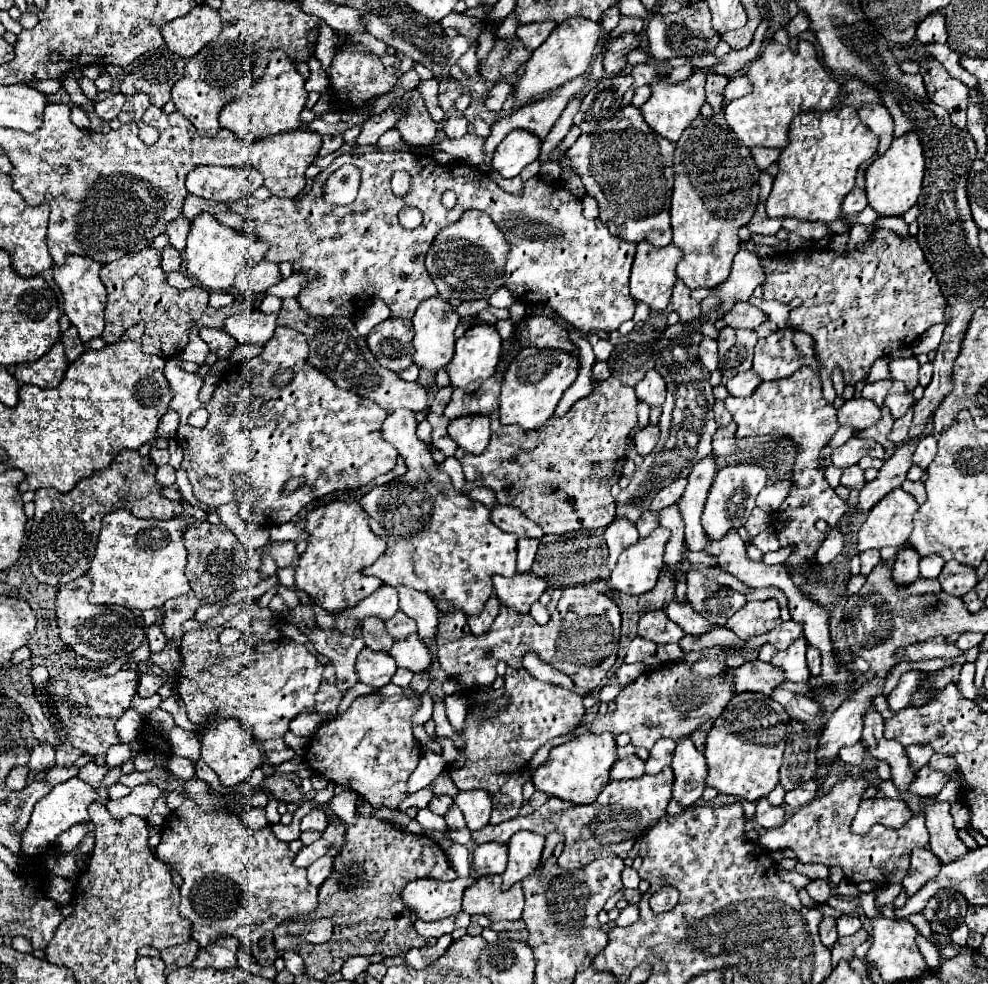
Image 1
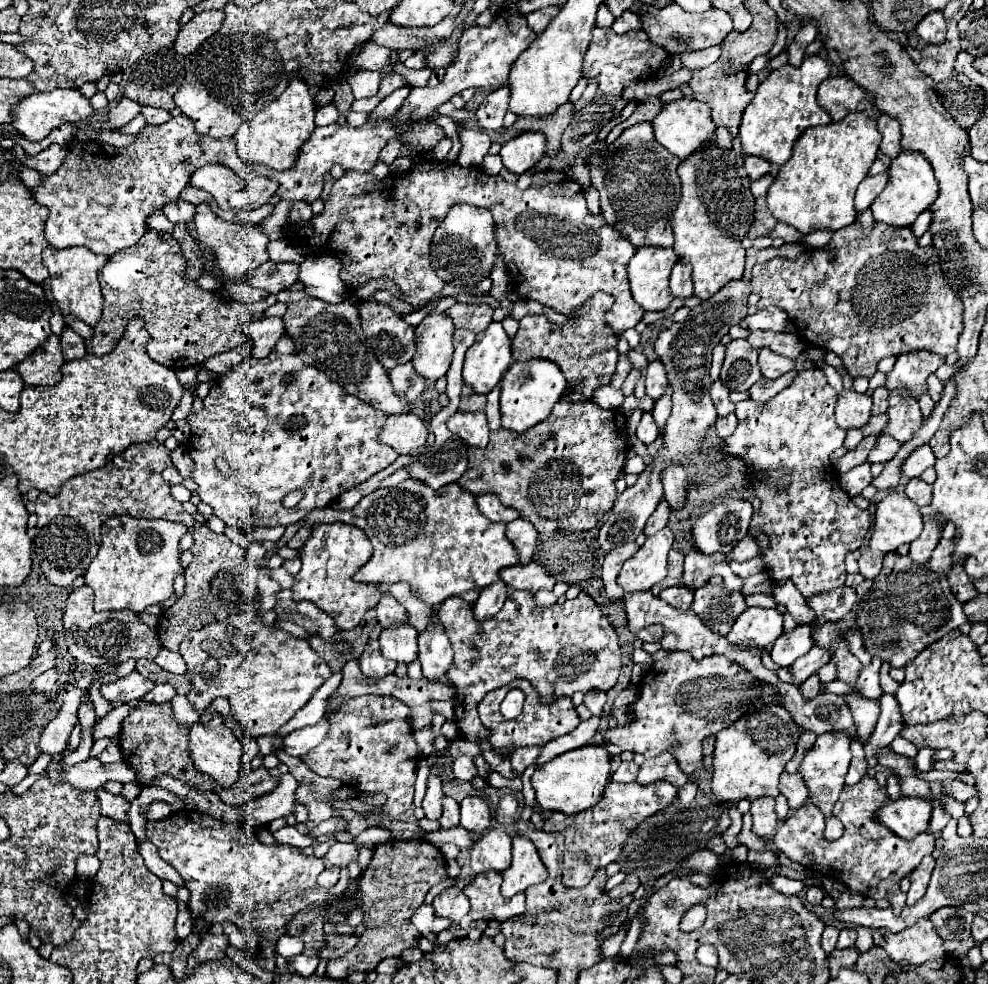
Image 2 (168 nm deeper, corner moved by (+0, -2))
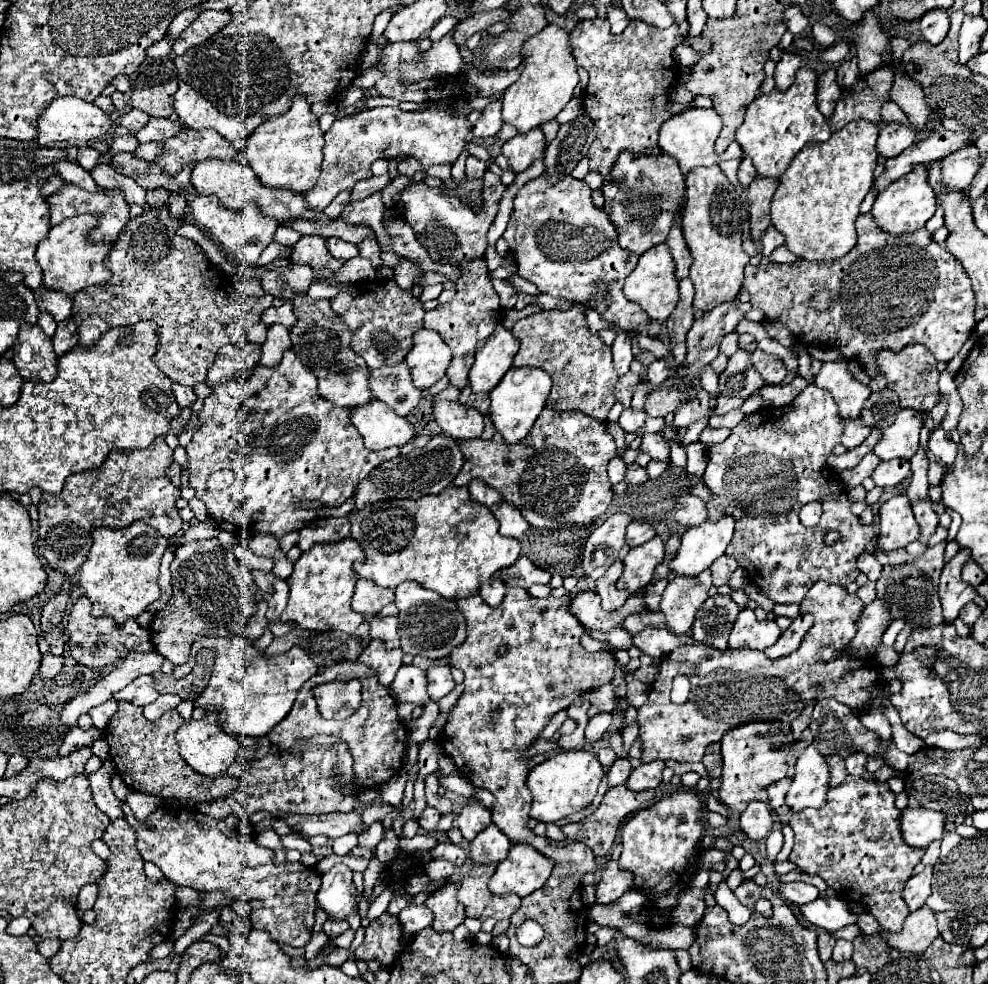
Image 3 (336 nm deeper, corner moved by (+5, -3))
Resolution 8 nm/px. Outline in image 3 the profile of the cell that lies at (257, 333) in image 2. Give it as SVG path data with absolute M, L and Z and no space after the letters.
M271 325L267 333L267 341L263 343L263 355L261 355L261 365L265 367L277 367L283 359L283 353L291 349L291 339L289 339L289 329L285 325Z

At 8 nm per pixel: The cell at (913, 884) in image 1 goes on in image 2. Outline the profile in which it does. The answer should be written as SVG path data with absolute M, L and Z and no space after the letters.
M926 856L926 858L920 862L920 866L910 872L910 890L908 890L908 894L906 894L906 896L908 896L908 900L906 900L908 906L912 906L914 902L918 902L918 900L924 896L932 870L934 870L934 858L932 858L932 856Z

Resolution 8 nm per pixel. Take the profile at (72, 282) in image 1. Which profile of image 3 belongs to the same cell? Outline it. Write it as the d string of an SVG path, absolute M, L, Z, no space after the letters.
M83 213L71 219L61 221L59 225L53 225L47 237L37 245L35 259L43 269L43 285L49 289L57 289L73 297L77 291L89 287L89 285L99 285L105 283L111 273L105 267L105 257L113 245L109 243L93 243L89 239L91 229L97 225L97 215L93 213Z

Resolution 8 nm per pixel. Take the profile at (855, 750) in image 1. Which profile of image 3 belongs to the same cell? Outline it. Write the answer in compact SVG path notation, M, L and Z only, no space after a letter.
M831 755L827 757L827 765L829 765L829 787L837 787L845 781L845 761L839 755Z

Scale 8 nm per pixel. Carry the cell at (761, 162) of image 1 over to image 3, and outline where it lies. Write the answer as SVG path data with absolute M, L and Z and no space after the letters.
M743 157L741 165L739 165L739 171L737 171L737 177L739 177L739 183L743 187L747 187L757 177L757 171L753 169L753 163L749 161L749 157Z

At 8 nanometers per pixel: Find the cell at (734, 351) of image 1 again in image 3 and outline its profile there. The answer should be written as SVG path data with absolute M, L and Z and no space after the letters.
M739 349L731 359L727 369L719 375L719 393L725 397L747 399L765 385L763 377L753 369L751 355Z

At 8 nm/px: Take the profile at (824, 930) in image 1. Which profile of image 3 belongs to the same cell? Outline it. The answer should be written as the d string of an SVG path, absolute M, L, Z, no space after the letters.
M819 931L819 939L817 939L817 949L819 949L819 957L821 957L821 961L823 961L823 963L831 959L833 947L835 947L835 939L831 937L831 933Z

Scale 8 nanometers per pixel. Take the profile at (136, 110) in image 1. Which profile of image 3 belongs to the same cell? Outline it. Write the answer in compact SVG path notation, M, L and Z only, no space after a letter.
M151 117L149 125L145 125L145 129L139 129L139 133L135 133L135 137L137 137L139 143L151 143L151 141L163 143L171 137L177 137L183 129L187 129L187 125L181 125L179 121L173 123L169 119Z

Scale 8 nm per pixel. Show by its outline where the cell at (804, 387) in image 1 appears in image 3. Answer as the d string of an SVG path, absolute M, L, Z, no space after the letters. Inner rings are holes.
M811 383L803 393L797 395L793 405L747 415L733 429L727 441L709 447L707 471L703 475L703 483L711 493L707 503L707 521L719 521L725 515L735 519L735 533L729 547L725 549L725 555L737 559L739 567L747 571L749 579L777 603L799 605L809 587L817 581L827 581L841 587L853 583L859 575L855 561L867 549L867 543L875 537L873 525L861 525L859 517L851 513L847 491L841 489L837 477L833 479L833 473L827 469L827 455L835 445L839 445L839 439L839 409L827 389L819 389ZM809 501L819 501L823 505L821 521L815 527L805 527L799 521L799 509ZM829 529L837 529L841 533L841 541L837 541L833 547L823 543L823 537Z

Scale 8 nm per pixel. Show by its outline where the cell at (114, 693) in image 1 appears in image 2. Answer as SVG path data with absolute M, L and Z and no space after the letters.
M130 672L128 676L112 682L112 684L102 684L100 686L100 694L106 698L106 700L122 700L122 702L128 702L128 700L141 700L144 698L146 692L150 692L154 684L144 678L142 674L138 672Z

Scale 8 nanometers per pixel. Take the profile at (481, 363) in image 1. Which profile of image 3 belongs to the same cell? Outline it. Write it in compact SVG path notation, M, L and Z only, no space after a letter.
M501 323L495 333L479 341L473 369L469 371L469 385L473 393L489 393L503 375L513 367L513 357L519 351L519 339Z

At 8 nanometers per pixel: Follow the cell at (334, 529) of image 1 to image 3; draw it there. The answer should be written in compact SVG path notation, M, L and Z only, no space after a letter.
M351 537L347 541L339 541L339 545L313 545L311 551L305 551L295 561L293 573L287 577L291 591L289 591L287 609L281 613L281 621L293 623L293 625L297 625L301 629L309 629L309 631L333 631L333 629L337 629L343 633L353 633L363 623L363 615L359 615L351 609L351 597L353 597L355 583L357 583L357 573L353 571L353 563L363 561L363 559L365 559L363 549Z

